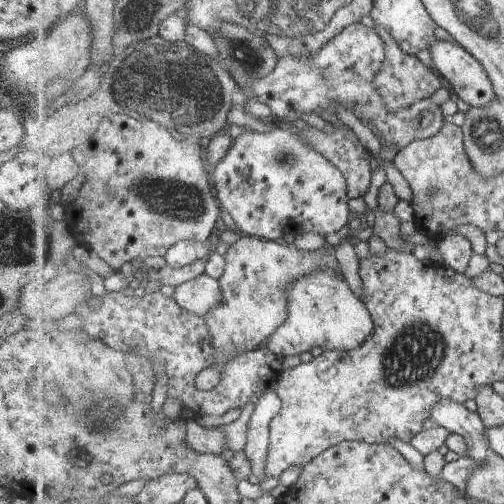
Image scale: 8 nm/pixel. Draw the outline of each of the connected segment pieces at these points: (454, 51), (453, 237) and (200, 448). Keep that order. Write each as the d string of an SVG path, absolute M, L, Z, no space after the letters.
M437 41L430 54L434 67L454 88L459 98L472 107L488 107L498 93L486 67L459 42Z
M447 234L435 243L443 264L465 275L474 255L469 240L459 234Z
M188 416L188 445L200 453L215 453L222 455L227 448L227 436L218 427L203 428L195 421L195 417Z

